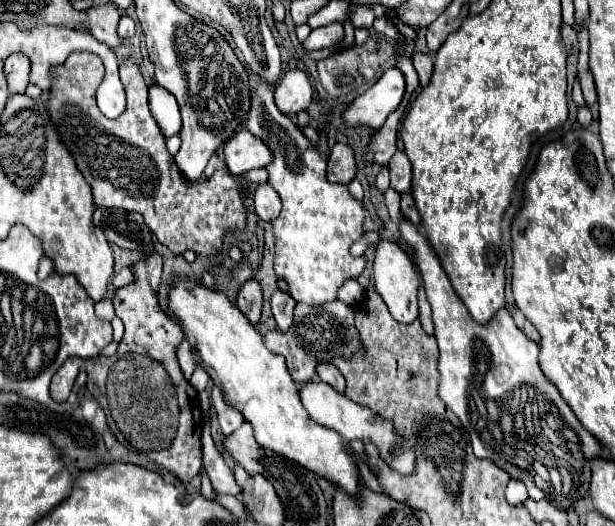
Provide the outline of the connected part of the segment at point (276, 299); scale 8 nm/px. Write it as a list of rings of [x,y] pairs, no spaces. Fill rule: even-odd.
[[[274,292],[272,294],[272,316],[276,318],[276,324],[280,330],[288,330],[292,326],[292,312],[294,312],[294,300],[286,292]]]

